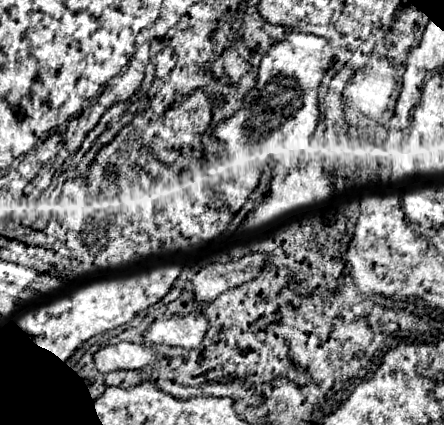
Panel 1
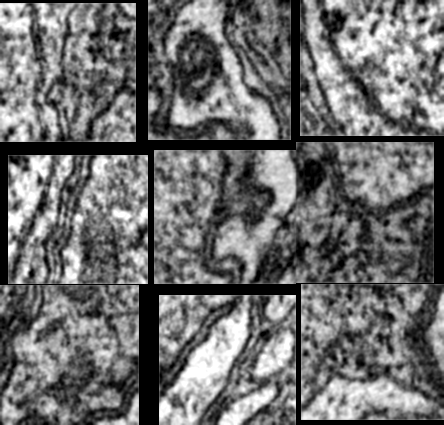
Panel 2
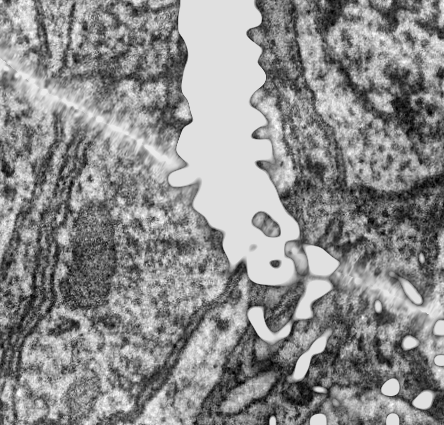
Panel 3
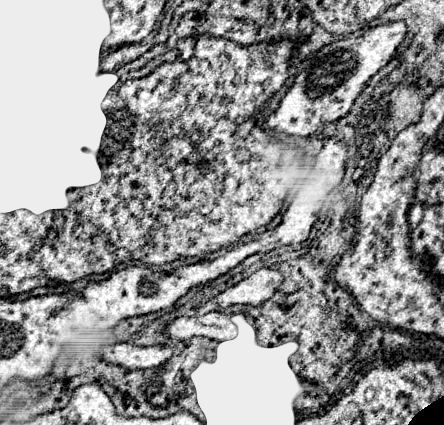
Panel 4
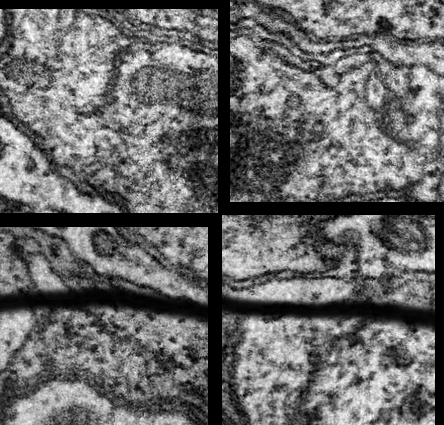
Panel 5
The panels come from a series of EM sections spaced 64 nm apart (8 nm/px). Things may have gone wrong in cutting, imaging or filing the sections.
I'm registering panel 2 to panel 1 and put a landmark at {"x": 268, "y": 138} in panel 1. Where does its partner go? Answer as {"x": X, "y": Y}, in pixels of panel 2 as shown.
{"x": 206, "y": 106}

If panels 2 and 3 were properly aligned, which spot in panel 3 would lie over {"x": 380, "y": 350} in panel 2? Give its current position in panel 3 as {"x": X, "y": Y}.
{"x": 380, "y": 359}

